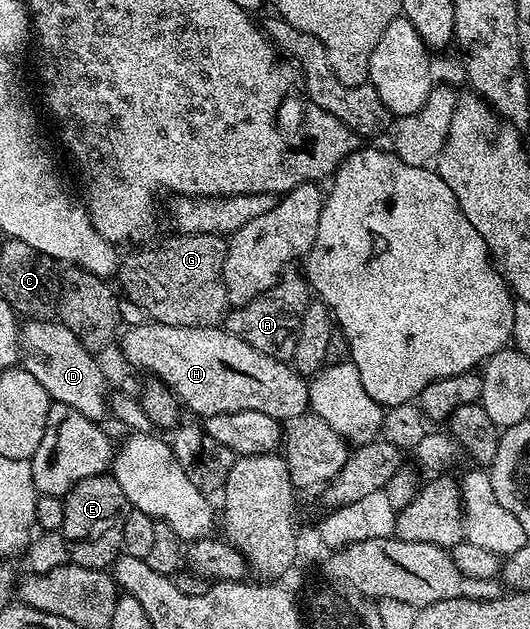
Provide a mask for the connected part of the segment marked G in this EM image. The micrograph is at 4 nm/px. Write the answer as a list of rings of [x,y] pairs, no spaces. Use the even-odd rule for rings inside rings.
[[[214,234],[173,235],[173,240],[164,240],[157,248],[144,246],[132,250],[120,261],[118,281],[123,295],[130,302],[137,303],[149,321],[166,326],[194,326],[195,328],[215,328],[223,325],[229,311],[228,295],[224,285],[224,259],[228,240]]]

